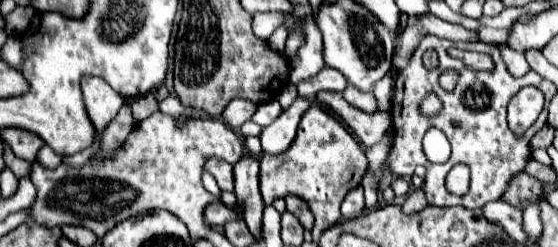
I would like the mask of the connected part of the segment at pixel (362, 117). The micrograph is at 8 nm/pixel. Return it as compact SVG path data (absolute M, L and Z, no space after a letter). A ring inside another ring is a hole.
M319 92L317 102L333 110L355 132L355 136L363 142L365 148L377 144L391 126L391 114L365 114L363 110L351 106L339 92Z

